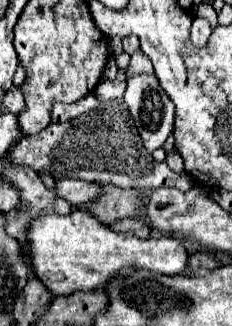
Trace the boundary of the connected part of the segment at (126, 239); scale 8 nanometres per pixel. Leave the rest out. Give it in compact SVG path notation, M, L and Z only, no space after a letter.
M75 210L67 216L57 216L57 214L45 214L39 218L33 218L31 226L27 228L27 242L21 246L21 256L23 260L31 266L33 274L37 280L43 282L43 286L53 294L53 296L65 296L73 294L75 290L95 290L101 284L107 282L107 278L121 270L121 268L135 268L135 270L151 270L157 274L181 274L187 268L187 252L183 244L177 238L161 236L157 238L147 238L141 240L131 234L117 234L111 228L103 226L85 210Z

